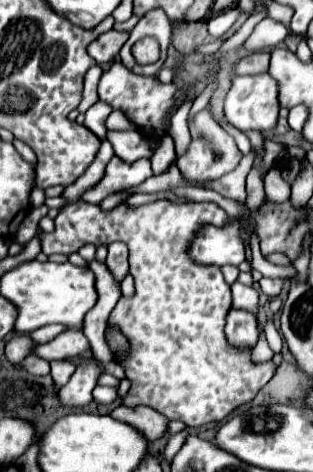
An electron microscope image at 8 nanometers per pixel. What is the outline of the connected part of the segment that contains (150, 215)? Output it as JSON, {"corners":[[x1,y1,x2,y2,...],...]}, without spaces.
{"corners":[[71,202,63,206,55,218,55,232,41,234,41,248,49,254,73,254,85,244,101,246,109,242,125,242,129,248,131,276,135,278,135,296,121,298,109,318,119,324,123,334,131,340,131,356,123,362,131,380,131,390,123,398,125,406,151,406,167,416,167,420,181,420,187,426,205,426,229,416,237,406,251,402,257,392,273,378,277,366,269,362,253,362,251,350,235,348,223,334,225,316,231,308,231,288,225,282,219,266,201,266,189,258,189,246,203,224,227,226,231,218,213,202,201,202,193,208,175,208,167,202,153,202,143,206,121,204,113,210,101,210,95,204]]}

